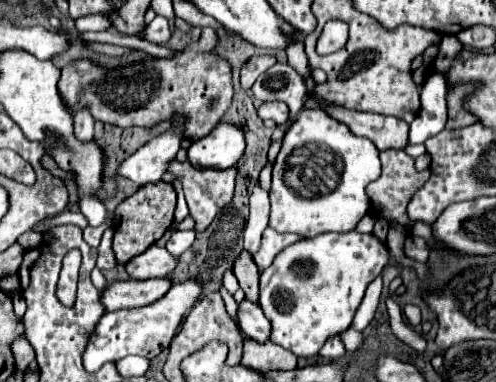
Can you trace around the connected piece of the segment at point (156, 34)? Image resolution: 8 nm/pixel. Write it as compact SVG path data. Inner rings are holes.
M156 16L144 30L142 40L154 42L154 44L166 44L170 40L170 30L168 30L168 20L162 16Z

